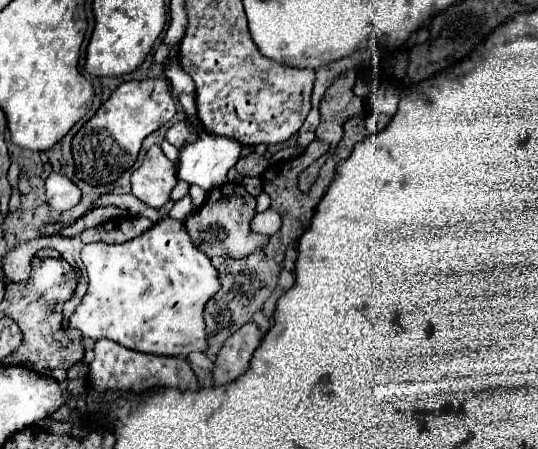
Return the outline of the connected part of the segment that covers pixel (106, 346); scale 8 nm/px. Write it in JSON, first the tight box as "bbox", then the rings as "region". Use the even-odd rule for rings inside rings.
{"bbox":[87,340,199,392],"region":[[[95,340],[93,352],[95,352],[95,358],[89,364],[87,382],[89,382],[89,388],[97,392],[109,392],[109,390],[143,392],[143,390],[149,390],[151,386],[175,386],[183,392],[199,388],[193,370],[189,368],[187,360],[181,356],[143,354],[143,352],[123,348],[121,344],[115,344],[111,340]]]}

